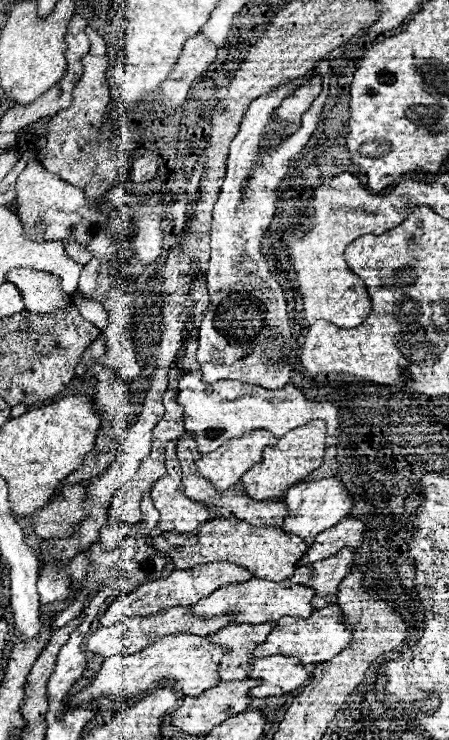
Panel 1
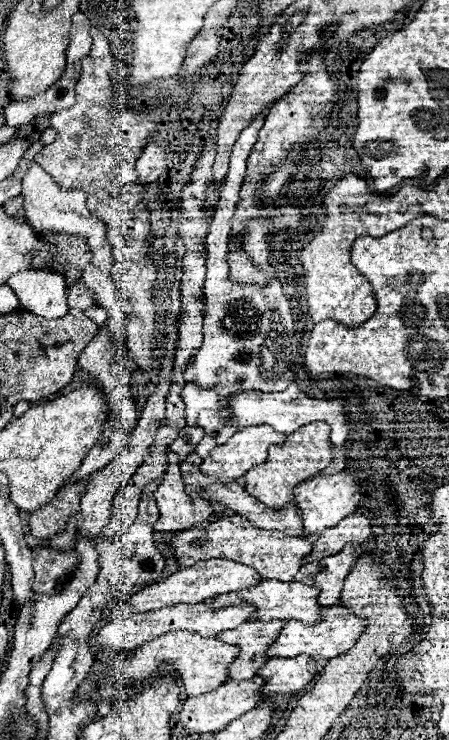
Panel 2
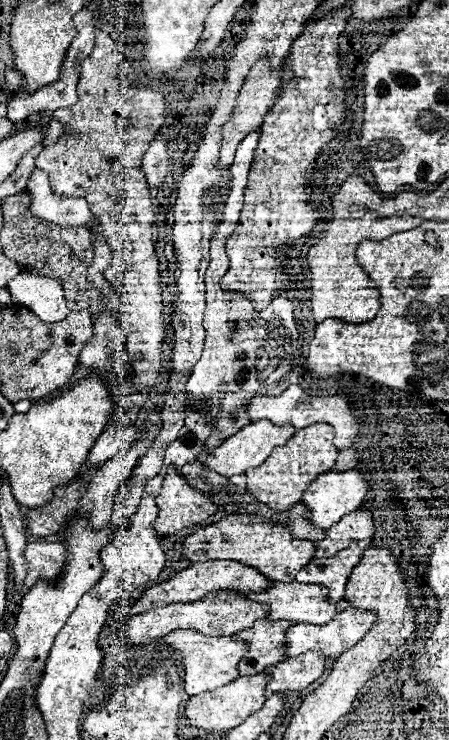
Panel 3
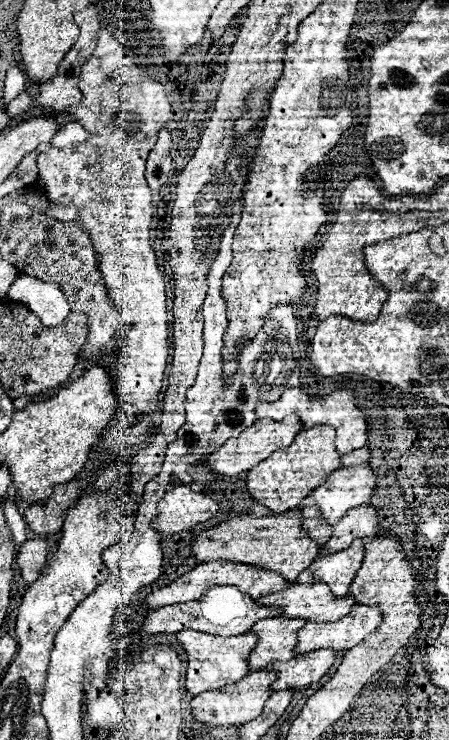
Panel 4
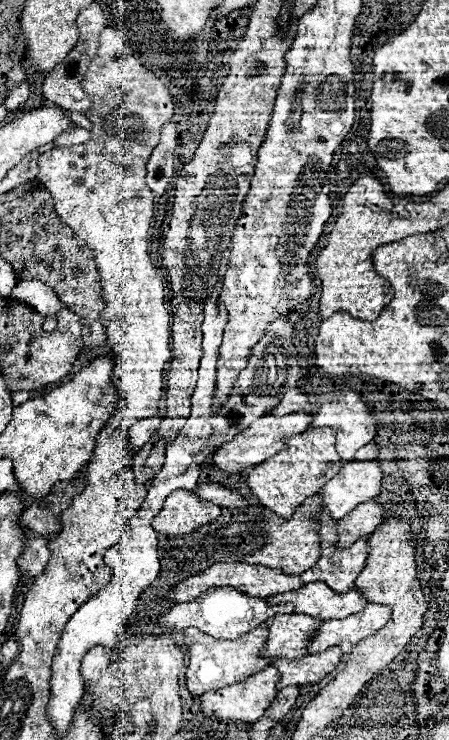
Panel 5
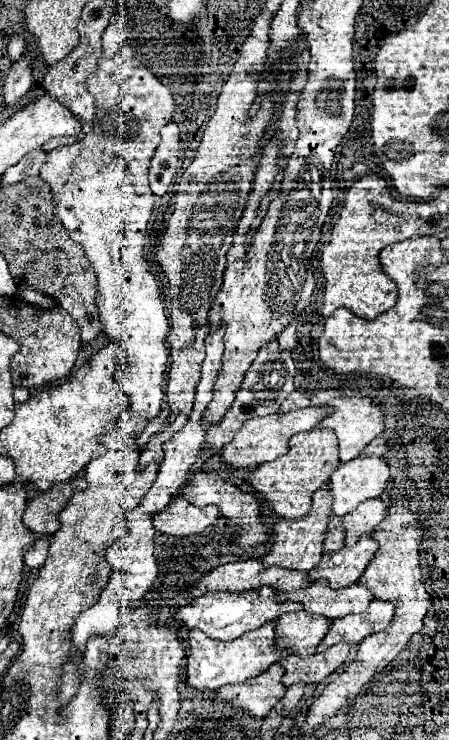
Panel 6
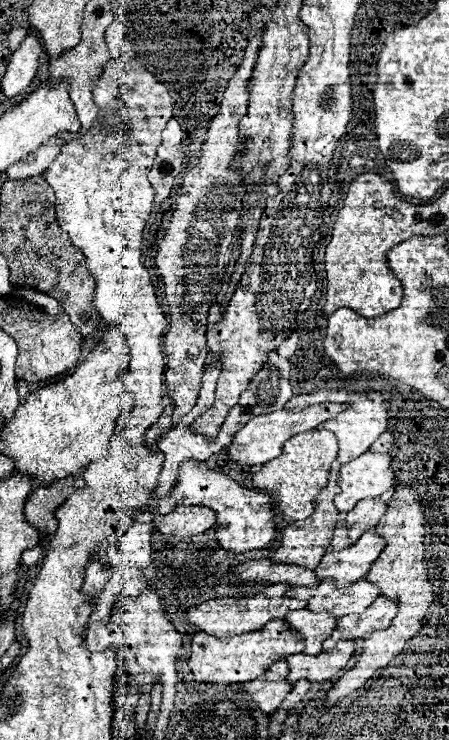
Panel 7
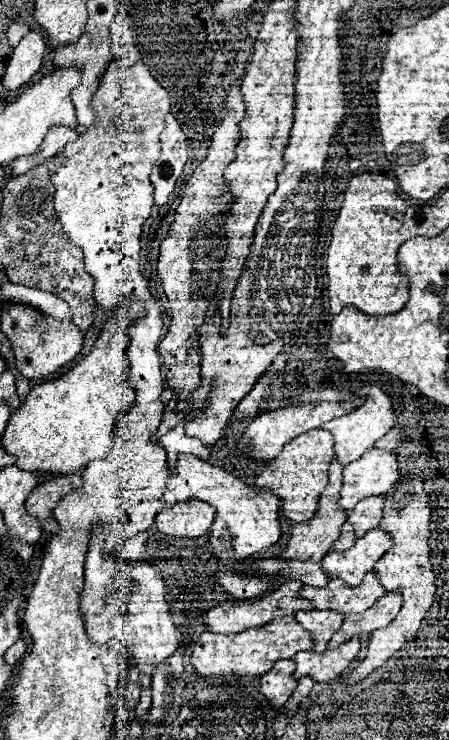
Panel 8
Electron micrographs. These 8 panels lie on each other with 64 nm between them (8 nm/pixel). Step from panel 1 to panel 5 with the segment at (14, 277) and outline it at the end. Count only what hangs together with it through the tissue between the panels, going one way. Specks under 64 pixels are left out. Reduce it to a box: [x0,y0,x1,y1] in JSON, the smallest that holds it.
[12,280,66,330]

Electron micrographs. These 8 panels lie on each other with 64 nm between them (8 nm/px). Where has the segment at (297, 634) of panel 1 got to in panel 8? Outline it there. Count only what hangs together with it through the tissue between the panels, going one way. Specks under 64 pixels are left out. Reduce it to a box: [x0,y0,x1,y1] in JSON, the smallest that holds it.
[328,592,402,648]

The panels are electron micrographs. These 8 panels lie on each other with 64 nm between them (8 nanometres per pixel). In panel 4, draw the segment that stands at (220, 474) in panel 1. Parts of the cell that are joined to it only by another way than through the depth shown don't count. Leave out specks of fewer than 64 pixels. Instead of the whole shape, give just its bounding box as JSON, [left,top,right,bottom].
[206,416,302,476]

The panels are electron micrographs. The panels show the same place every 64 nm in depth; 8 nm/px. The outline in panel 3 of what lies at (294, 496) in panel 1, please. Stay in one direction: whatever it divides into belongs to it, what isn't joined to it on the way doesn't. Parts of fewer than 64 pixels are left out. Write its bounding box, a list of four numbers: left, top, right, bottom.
[302,470,368,530]

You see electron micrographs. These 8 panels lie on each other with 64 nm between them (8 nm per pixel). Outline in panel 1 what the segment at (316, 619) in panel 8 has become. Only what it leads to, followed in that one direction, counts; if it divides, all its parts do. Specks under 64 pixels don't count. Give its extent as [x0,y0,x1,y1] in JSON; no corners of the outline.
[204,622,274,682]

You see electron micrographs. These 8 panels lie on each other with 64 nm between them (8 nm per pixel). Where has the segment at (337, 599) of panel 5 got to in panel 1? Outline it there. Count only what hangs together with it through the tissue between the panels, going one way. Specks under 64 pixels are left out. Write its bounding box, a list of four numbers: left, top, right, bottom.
[190,578,314,624]

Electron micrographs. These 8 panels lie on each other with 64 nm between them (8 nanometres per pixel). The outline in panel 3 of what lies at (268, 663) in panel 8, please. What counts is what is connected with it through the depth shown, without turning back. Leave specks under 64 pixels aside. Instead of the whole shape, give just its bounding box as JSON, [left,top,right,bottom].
[156,630,246,696]

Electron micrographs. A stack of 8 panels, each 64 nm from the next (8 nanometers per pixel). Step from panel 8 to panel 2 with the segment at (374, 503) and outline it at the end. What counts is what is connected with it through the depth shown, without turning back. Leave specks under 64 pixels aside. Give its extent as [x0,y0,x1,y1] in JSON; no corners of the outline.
[304,512,372,562]

